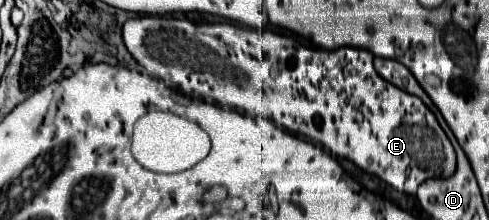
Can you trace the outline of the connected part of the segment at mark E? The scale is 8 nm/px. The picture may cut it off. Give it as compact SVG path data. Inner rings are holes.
M171 17L129 19L123 25L123 41L143 71L165 81L169 87L223 107L265 117L279 129L307 137L311 143L351 159L357 167L381 177L397 191L413 195L421 181L431 177L449 177L455 171L455 151L435 115L417 97L389 85L389 81L381 81L373 69L373 55L363 49L309 49L291 37L273 33L271 29L255 31L229 23L195 25L191 21Z

